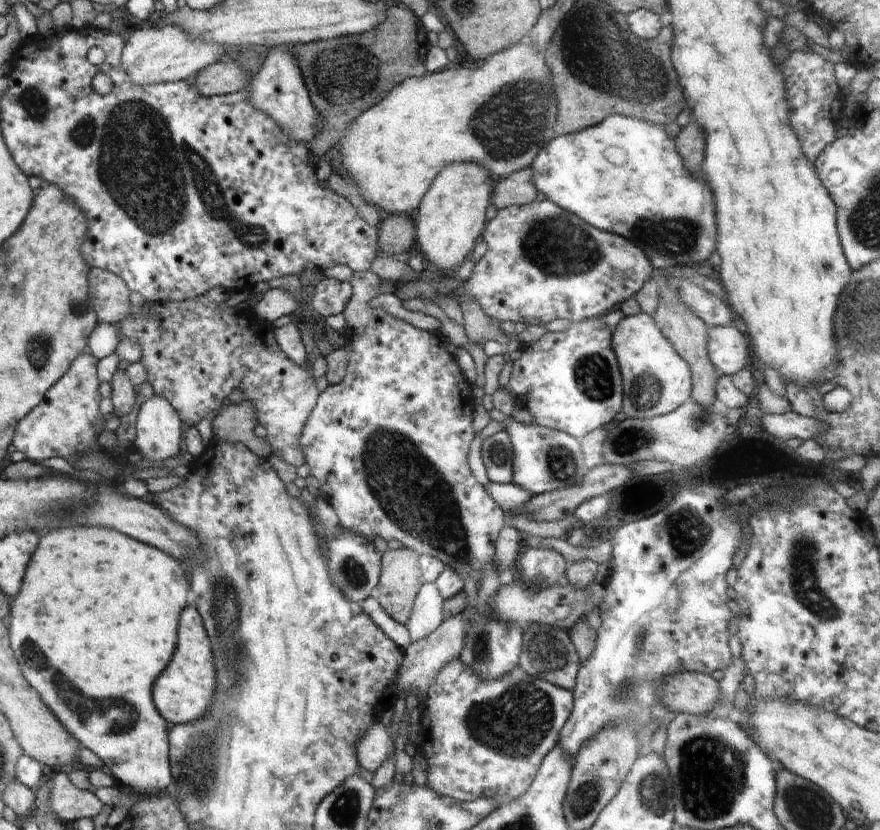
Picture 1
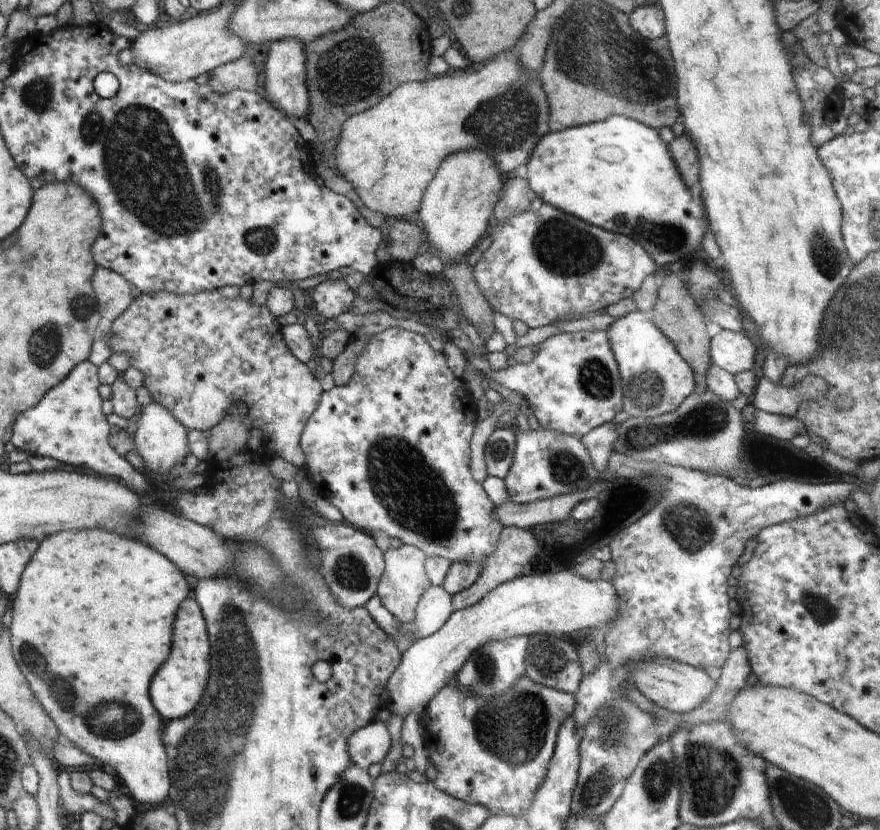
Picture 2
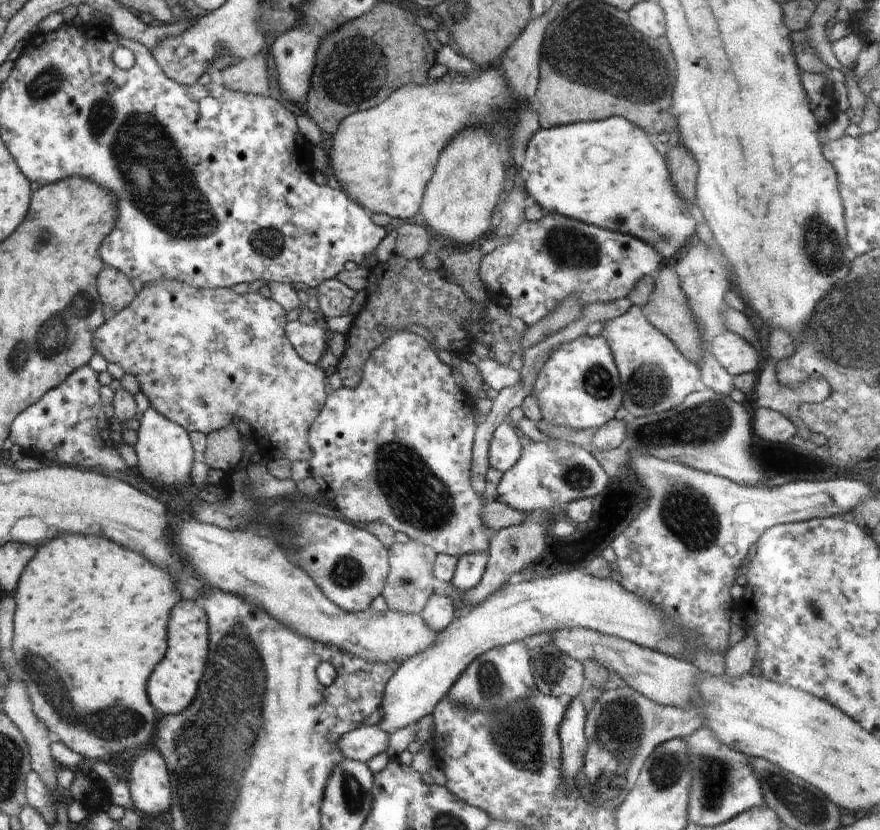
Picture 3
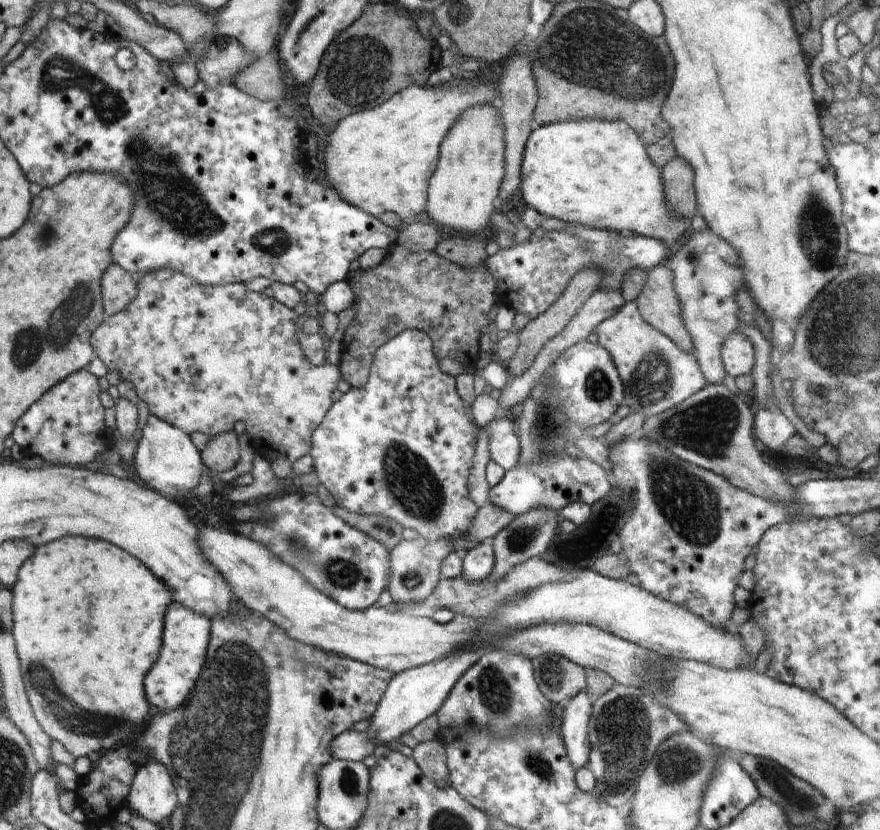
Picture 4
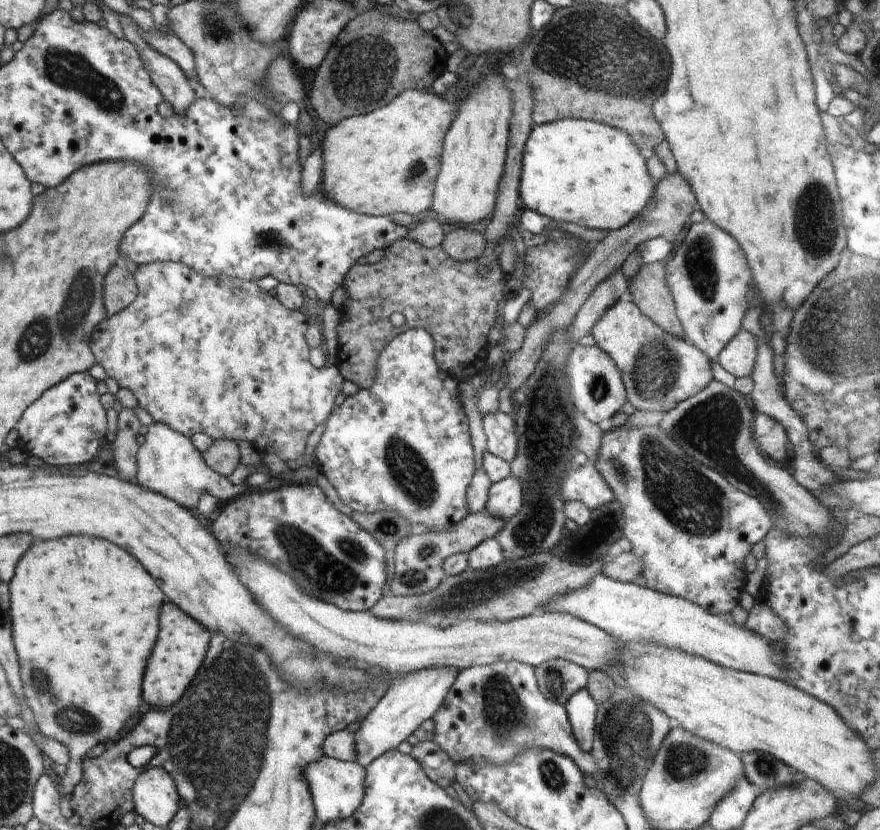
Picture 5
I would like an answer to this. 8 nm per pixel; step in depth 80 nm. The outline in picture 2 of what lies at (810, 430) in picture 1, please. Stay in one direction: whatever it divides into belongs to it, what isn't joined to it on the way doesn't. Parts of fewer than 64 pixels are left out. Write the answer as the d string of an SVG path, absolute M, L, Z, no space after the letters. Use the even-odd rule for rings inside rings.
M749 410L755 430L763 436L778 438L778 440L792 440L794 436L805 432L803 422L797 417L785 417L761 410Z

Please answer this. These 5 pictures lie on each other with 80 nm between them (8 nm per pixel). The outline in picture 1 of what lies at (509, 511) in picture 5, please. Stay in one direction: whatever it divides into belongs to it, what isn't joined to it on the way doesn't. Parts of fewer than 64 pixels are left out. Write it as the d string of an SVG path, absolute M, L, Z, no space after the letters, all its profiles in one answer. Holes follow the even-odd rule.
M513 419L505 423L505 428L513 444L513 475L510 483L522 487L532 497L578 484L590 470L584 465L579 439L572 435L536 423L526 425Z

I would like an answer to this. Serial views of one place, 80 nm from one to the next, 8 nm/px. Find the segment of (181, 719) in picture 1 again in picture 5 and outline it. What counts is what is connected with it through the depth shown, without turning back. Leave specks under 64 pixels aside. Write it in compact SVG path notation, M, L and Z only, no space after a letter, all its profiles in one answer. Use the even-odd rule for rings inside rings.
M170 601L163 605L164 628L159 628L160 644L156 644L156 652L151 652L152 664L147 664L146 674L143 676L143 697L148 707L154 709L168 708L183 698L205 657L212 633L188 616L179 605Z

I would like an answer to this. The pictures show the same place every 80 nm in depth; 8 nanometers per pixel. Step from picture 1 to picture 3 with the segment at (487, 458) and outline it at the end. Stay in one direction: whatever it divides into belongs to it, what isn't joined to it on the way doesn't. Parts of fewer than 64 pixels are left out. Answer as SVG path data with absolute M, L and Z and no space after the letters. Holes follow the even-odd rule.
M511 421L496 427L489 444L489 466L502 474L512 468L521 457L523 444L520 432Z

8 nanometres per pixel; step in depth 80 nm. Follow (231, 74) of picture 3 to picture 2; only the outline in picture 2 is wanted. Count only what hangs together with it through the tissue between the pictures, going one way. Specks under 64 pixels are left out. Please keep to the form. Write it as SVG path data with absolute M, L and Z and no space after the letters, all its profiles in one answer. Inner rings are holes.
M250 55L216 67L209 73L208 84L219 93L242 89L254 93L258 88L259 72L250 60Z

